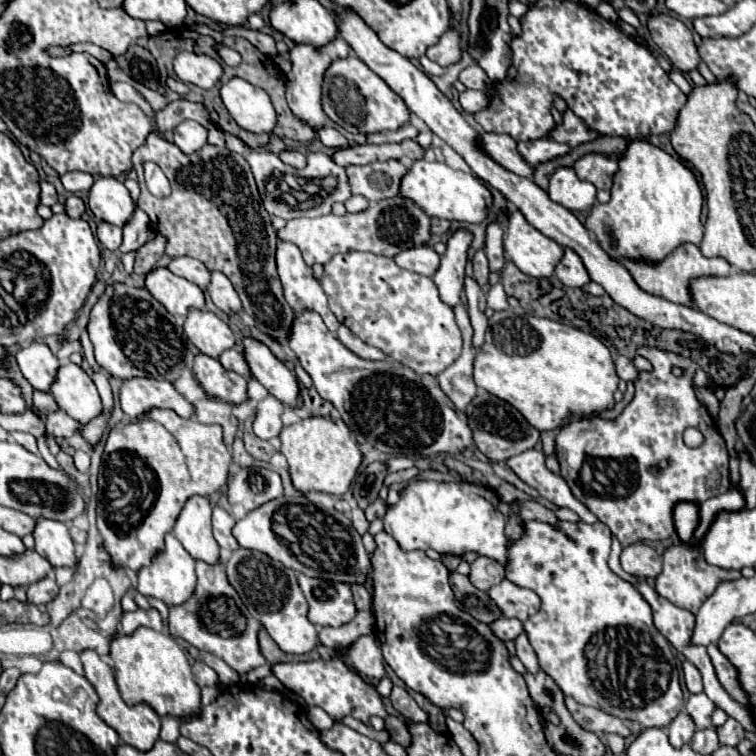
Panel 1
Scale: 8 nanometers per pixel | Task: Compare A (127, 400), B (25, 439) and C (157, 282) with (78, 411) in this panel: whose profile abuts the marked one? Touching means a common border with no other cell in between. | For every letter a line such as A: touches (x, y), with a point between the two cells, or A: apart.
A: apart
B: apart
C: apart

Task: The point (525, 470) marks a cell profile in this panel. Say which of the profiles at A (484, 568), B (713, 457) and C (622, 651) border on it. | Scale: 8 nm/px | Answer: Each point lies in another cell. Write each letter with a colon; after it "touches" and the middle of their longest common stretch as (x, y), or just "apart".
A: apart
B: touches (577, 498)
C: touches (589, 524)

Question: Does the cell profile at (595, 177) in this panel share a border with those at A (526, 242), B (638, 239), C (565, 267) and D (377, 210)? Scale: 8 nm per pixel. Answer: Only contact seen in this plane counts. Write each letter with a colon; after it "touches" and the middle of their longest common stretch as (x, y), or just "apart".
A: apart
B: touches (611, 183)
C: apart
D: apart

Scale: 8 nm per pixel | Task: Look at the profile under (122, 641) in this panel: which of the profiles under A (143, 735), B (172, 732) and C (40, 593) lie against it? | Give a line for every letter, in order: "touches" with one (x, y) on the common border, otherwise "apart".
A: touches (122, 697)
B: touches (173, 715)
C: apart

